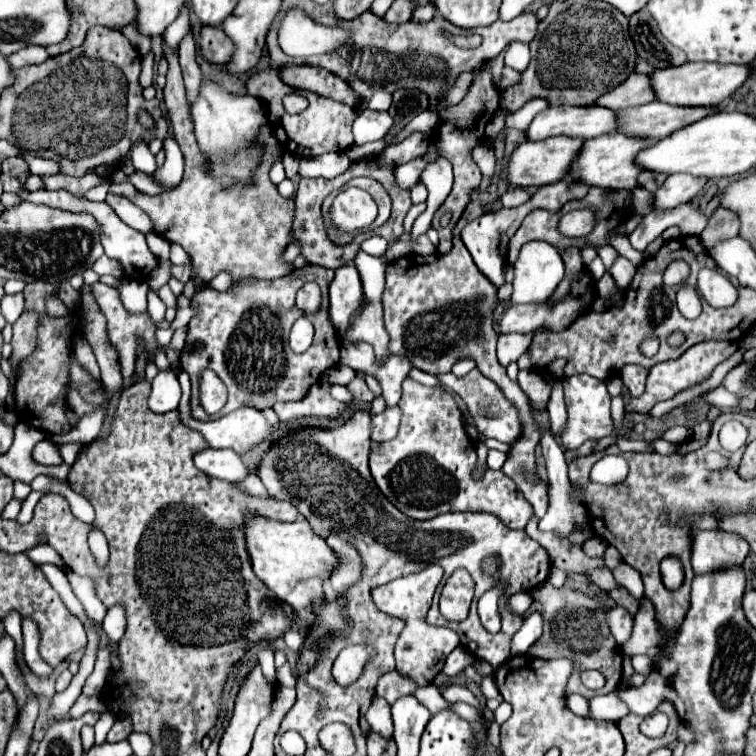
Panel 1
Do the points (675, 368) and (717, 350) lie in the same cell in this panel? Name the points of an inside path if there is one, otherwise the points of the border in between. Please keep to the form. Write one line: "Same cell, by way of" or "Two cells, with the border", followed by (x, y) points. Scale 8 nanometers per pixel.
Same cell, by way of (672, 373), (691, 373)

